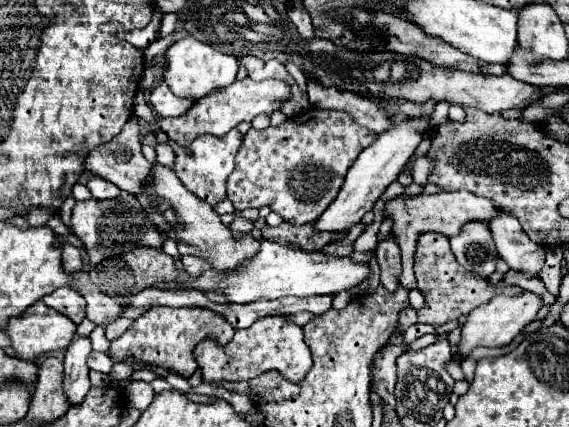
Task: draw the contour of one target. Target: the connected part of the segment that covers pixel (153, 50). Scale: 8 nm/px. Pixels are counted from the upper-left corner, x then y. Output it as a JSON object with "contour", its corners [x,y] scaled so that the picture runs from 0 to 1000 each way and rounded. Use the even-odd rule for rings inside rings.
{"contour":[[[301,77],[293,82],[290,89],[278,91],[271,96],[267,103],[264,103],[251,122],[257,143],[255,157],[271,157],[269,136],[278,124],[290,124],[297,108],[301,108],[301,103],[304,103],[306,98],[306,80]]]}

